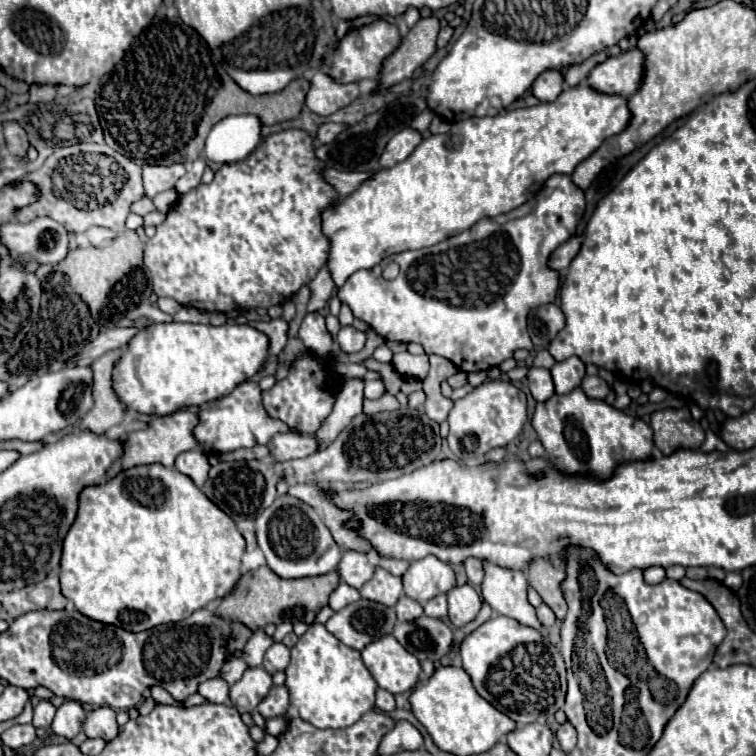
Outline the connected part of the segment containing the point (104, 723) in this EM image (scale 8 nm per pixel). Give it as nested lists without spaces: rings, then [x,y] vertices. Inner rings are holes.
[[[109,706],[95,708],[87,712],[83,720],[83,732],[87,738],[103,738],[103,740],[113,740],[117,736],[117,720],[115,712]]]

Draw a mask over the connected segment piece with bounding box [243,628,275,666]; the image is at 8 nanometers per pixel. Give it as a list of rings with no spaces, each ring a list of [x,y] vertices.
[[[261,628],[255,630],[251,634],[251,638],[247,640],[245,648],[243,648],[243,660],[249,664],[249,666],[261,666],[263,662],[263,654],[265,650],[273,644],[273,636],[267,636]]]

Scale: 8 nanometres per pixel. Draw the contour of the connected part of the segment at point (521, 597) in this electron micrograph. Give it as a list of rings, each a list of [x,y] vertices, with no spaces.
[[[485,562],[481,596],[497,614],[509,616],[523,626],[543,630],[535,618],[535,608],[527,600],[527,578],[523,572]]]

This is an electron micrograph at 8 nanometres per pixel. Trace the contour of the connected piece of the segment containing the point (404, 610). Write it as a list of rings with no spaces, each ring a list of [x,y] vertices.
[[[401,596],[399,602],[395,604],[395,612],[397,612],[397,620],[401,622],[407,622],[407,620],[415,620],[423,614],[423,608],[419,602],[415,602],[413,598],[407,598],[407,596]]]

